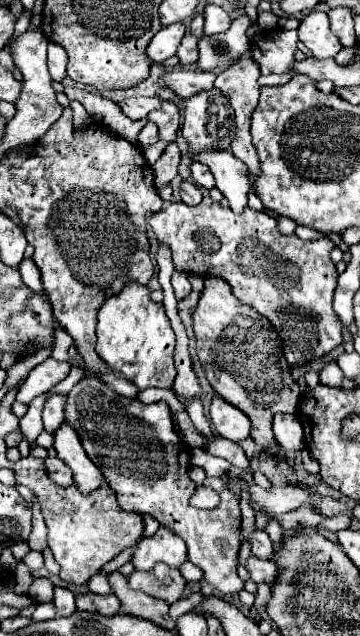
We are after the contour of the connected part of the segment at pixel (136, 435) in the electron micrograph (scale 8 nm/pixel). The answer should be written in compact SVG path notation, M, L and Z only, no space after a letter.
M99 380L99 386L75 386L73 392L67 394L65 398L67 398L65 420L79 434L87 456L101 468L107 484L117 494L119 506L127 512L151 514L155 520L159 520L161 526L167 526L169 530L173 530L179 538L185 540L185 544L189 548L189 560L203 570L205 580L213 588L217 588L223 594L239 594L245 586L245 582L237 576L237 556L239 556L239 548L241 548L239 496L227 488L225 480L207 478L203 482L203 486L209 486L209 488L219 492L219 496L221 496L219 506L213 510L203 510L203 508L193 508L189 504L191 496L197 490L197 484L187 474L187 470L189 470L189 446L177 436L167 402L143 404L137 398L131 400L125 396L119 396L113 388L109 388L101 380Z

